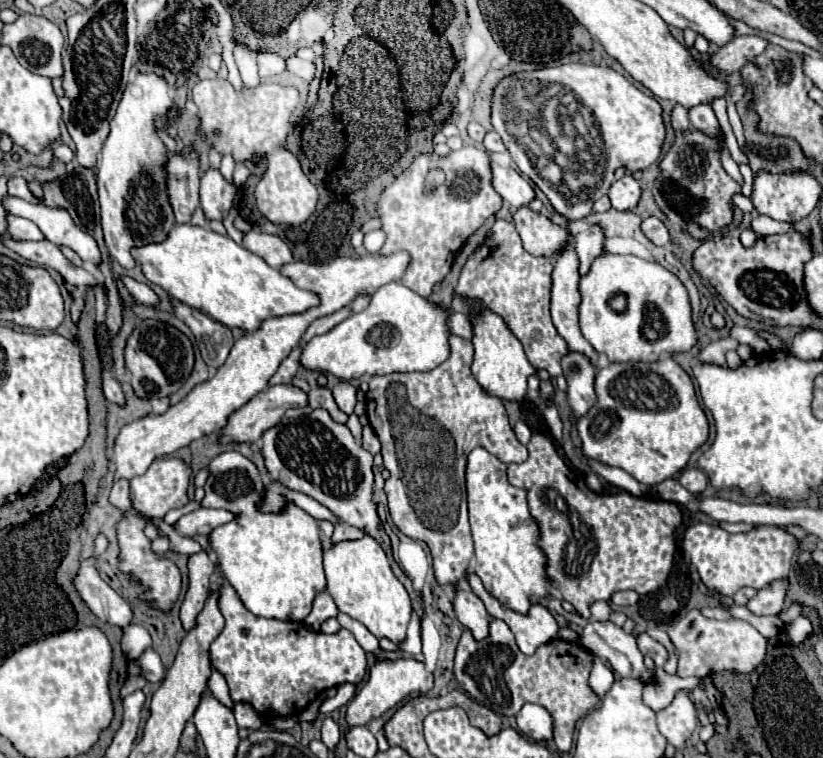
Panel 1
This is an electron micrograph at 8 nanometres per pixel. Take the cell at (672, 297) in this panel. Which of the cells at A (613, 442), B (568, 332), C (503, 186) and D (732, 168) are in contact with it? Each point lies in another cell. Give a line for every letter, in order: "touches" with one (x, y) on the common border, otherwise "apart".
A: touches (639, 361)
B: touches (579, 321)
C: apart
D: apart

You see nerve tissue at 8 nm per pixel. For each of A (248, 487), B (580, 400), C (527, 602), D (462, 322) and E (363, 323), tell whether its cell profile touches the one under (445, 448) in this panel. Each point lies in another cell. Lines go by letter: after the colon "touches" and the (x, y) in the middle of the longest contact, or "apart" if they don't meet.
A: apart
B: apart
C: touches (466, 494)
D: touches (462, 336)
E: touches (417, 370)

